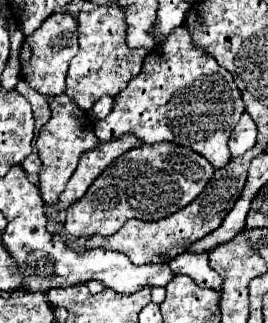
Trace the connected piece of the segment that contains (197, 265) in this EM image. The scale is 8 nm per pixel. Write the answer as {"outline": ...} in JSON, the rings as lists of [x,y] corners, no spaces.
{"outline":[[[185,252],[179,254],[169,262],[169,268],[175,274],[187,274],[201,286],[211,286],[211,288],[221,288],[221,278],[219,274],[209,266],[209,254],[195,254],[195,252]]]}

